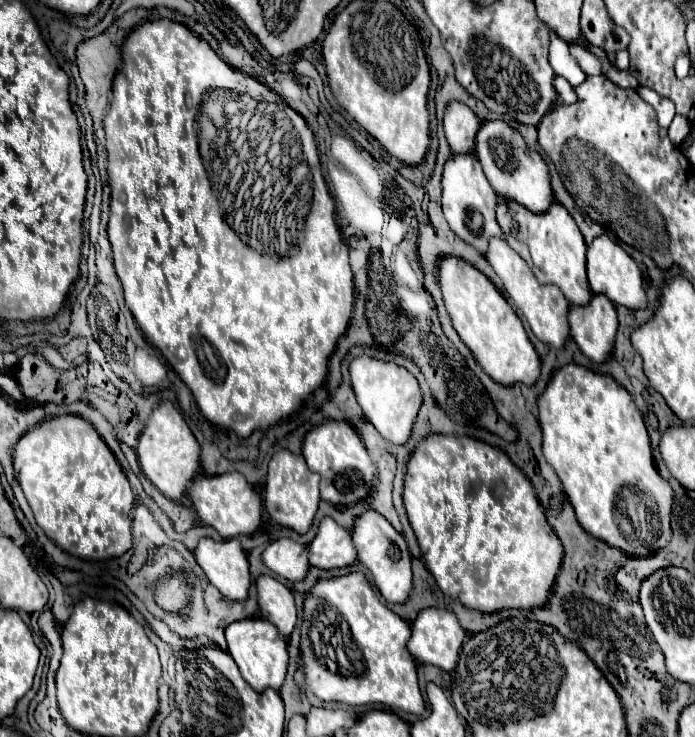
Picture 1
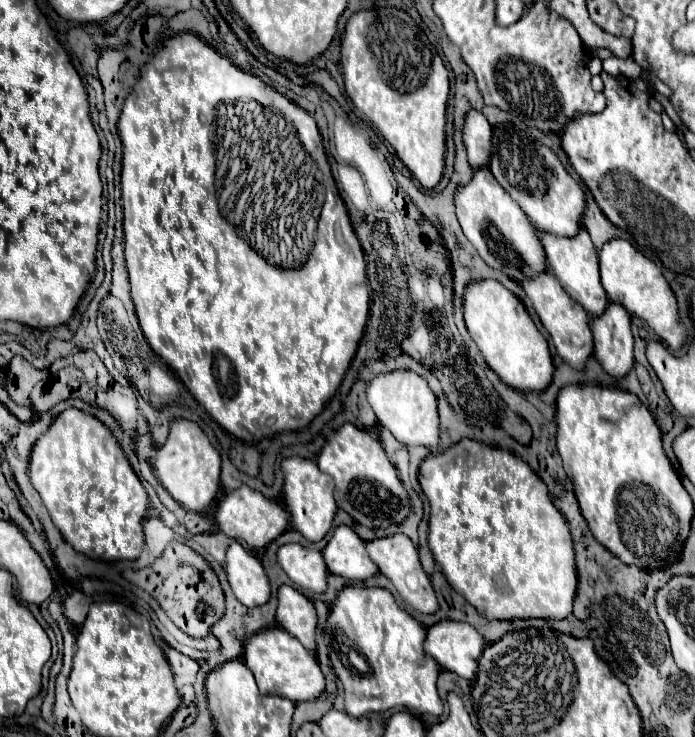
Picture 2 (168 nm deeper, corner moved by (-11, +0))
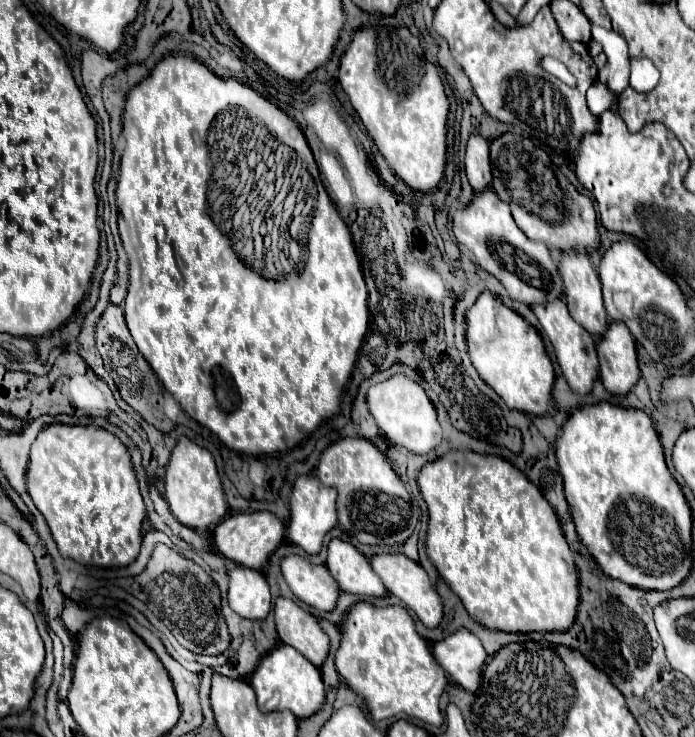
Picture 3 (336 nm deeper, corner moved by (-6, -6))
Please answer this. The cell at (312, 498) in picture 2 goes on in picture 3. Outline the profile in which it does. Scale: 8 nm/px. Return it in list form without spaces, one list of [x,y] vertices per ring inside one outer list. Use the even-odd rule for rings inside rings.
[[[300,476],[292,488],[290,496],[290,522],[288,522],[288,538],[302,546],[306,554],[318,554],[322,548],[322,540],[328,530],[338,524],[336,520],[336,490],[322,486],[316,476]]]

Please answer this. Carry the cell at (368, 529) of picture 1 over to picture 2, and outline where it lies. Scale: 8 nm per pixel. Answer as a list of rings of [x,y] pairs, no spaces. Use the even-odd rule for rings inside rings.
[[[395,534],[389,538],[379,538],[373,542],[367,542],[367,552],[369,552],[369,558],[379,566],[379,572],[393,582],[395,590],[401,594],[401,598],[409,606],[413,606],[417,612],[423,612],[423,614],[435,614],[439,610],[439,602],[433,592],[431,580],[419,562],[417,546],[405,534]]]

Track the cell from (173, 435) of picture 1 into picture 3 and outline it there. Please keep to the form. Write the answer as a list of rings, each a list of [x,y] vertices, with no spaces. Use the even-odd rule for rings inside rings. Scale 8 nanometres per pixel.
[[[182,436],[172,454],[170,462],[166,464],[166,474],[164,474],[164,496],[166,502],[172,510],[172,514],[184,524],[194,530],[206,530],[214,524],[218,524],[226,514],[228,514],[228,504],[224,498],[222,482],[218,478],[216,462],[212,454],[206,448],[200,448],[194,444],[190,438]]]

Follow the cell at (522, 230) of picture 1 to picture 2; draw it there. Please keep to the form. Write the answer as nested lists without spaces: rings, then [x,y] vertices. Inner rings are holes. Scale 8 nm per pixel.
[[[583,228],[577,236],[573,238],[559,238],[559,236],[551,236],[547,232],[539,232],[539,238],[543,242],[543,248],[545,248],[545,254],[547,254],[547,260],[551,264],[551,270],[555,274],[555,278],[563,284],[565,292],[575,300],[579,302],[585,312],[589,316],[601,316],[609,304],[607,300],[607,294],[605,294],[605,288],[601,286],[601,280],[599,280],[599,266],[597,266],[597,250],[589,238],[589,232]]]

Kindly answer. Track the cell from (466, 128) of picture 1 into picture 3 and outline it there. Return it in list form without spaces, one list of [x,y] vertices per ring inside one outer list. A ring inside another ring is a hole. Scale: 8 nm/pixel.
[[[472,134],[466,146],[466,176],[474,192],[490,186],[490,158],[488,158],[488,140],[480,134]]]

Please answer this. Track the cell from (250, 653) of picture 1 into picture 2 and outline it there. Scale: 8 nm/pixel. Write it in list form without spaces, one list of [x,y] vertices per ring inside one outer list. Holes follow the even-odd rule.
[[[269,628],[251,636],[245,646],[245,664],[253,672],[261,694],[273,694],[293,702],[311,702],[325,690],[325,678],[315,654],[303,648],[303,644],[283,628]]]

